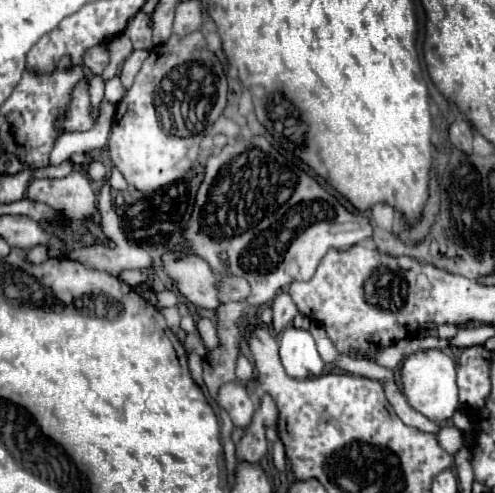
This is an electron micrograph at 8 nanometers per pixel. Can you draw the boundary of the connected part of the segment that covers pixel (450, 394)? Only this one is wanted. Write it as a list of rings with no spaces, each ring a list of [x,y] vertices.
[[[426,349],[412,353],[402,363],[400,379],[402,393],[416,411],[420,411],[430,421],[436,423],[452,419],[454,411],[458,409],[458,385],[456,385],[456,363],[448,353],[444,353],[442,349]]]

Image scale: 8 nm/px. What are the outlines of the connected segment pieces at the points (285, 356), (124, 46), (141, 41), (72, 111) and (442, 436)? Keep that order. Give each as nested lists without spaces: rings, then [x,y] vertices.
[[[296,327],[280,335],[280,359],[290,377],[318,377],[324,373],[324,361],[316,349],[314,337]]]
[[[112,41],[112,43],[108,45],[108,51],[110,51],[110,63],[108,63],[106,71],[102,73],[104,83],[110,81],[110,79],[116,75],[118,67],[122,65],[122,61],[132,53],[132,43],[130,43],[130,41]]]
[[[140,11],[140,13],[128,23],[124,35],[126,35],[134,45],[138,43],[140,49],[152,49],[152,47],[154,47],[154,45],[152,45],[150,19],[148,19],[148,15],[146,15],[144,11]]]
[[[82,79],[74,91],[72,91],[72,103],[68,105],[68,111],[64,117],[60,117],[58,127],[62,131],[88,131],[94,127],[92,119],[92,107],[88,99],[88,79]]]
[[[442,427],[436,437],[442,449],[446,449],[450,455],[454,455],[462,447],[462,433],[456,427]]]

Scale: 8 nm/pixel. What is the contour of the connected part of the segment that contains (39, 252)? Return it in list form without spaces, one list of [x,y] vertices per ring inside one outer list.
[[[38,245],[26,253],[26,261],[30,263],[44,263],[48,259],[48,249],[44,245]]]

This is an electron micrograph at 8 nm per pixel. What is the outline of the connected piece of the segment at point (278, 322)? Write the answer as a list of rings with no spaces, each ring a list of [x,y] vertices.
[[[282,291],[282,293],[278,293],[278,297],[274,297],[272,311],[274,311],[274,323],[272,325],[274,325],[276,333],[280,333],[282,329],[286,329],[292,323],[292,319],[298,313],[298,307],[294,305],[292,297],[286,291]]]

